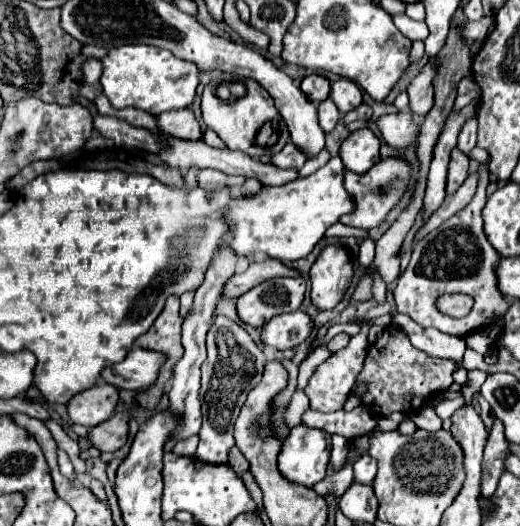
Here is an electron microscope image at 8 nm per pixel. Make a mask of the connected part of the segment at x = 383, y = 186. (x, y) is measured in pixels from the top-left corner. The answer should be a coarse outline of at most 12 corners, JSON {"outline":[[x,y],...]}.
{"outline":[[385,158],[365,174],[345,170],[357,208],[341,222],[379,226],[407,192],[411,166]]}

